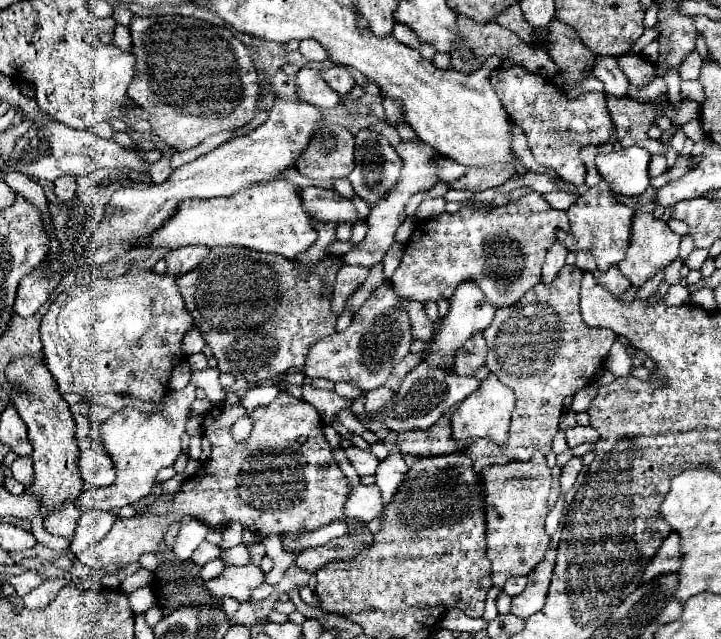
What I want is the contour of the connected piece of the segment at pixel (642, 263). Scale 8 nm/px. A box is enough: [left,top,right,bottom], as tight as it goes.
[618,209,680,289]

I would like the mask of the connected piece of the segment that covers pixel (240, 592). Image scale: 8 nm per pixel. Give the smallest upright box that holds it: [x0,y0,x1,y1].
[206,565,264,601]

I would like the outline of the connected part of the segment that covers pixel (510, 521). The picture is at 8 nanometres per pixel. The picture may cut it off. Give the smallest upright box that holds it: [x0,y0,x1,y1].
[482,453,550,585]

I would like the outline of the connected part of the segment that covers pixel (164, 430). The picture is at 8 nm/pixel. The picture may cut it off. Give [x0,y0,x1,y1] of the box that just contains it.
[78,383,196,509]

